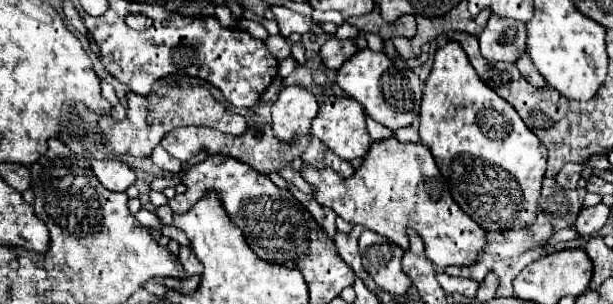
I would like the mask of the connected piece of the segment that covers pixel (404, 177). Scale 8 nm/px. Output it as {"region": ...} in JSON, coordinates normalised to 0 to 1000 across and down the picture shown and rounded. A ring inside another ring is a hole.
{"region":[[[646,454],[610,467],[591,546],[568,592],[555,586],[542,553],[515,559],[509,546],[493,553],[493,579],[515,618],[512,658],[525,678],[542,684],[571,737],[587,737],[630,776],[659,822],[666,822],[662,750],[679,757],[692,789],[695,842],[718,888],[731,875],[770,875],[796,796],[796,770],[737,658],[705,500],[688,474],[649,467]]]}

